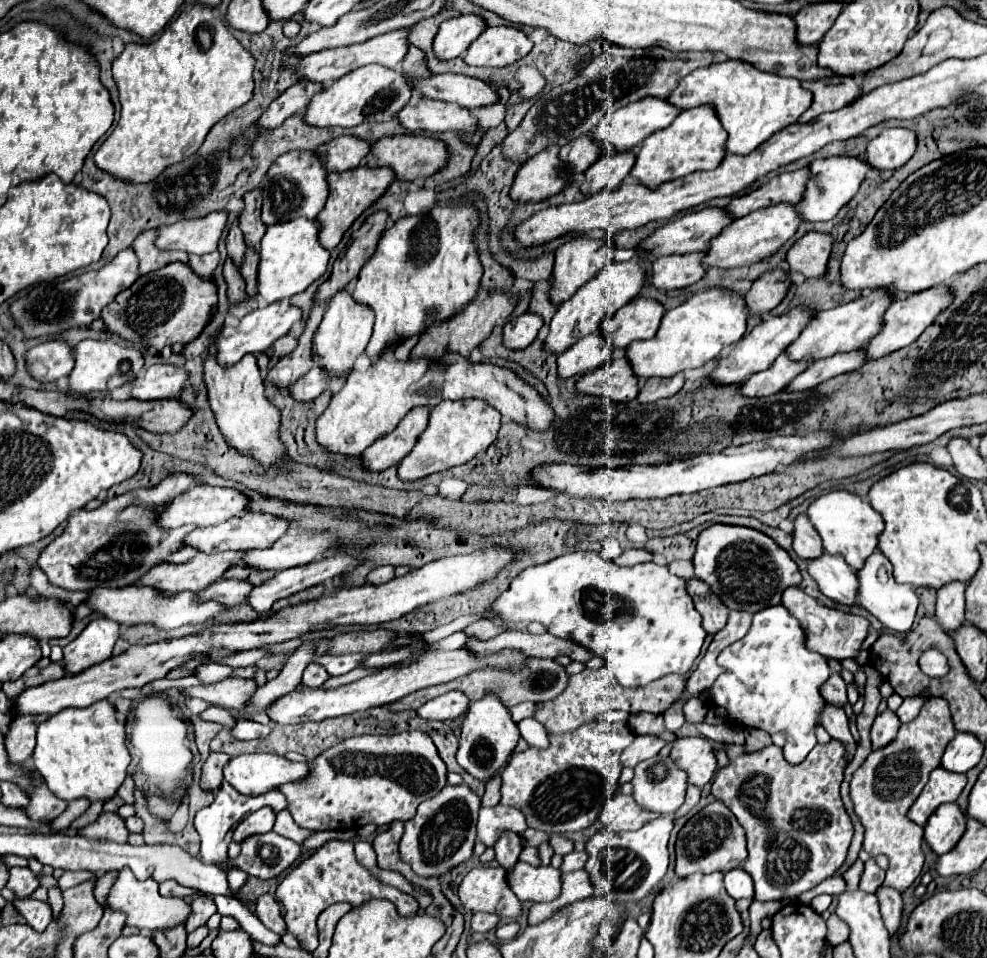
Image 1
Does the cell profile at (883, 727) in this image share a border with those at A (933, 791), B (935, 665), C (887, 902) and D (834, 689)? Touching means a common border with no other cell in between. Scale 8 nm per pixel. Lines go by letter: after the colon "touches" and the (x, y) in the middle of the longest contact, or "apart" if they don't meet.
A: apart
B: apart
C: apart
D: apart

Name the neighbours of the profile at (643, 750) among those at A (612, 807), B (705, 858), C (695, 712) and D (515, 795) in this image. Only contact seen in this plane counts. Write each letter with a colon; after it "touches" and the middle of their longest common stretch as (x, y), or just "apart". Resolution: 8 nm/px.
A: apart
B: apart
C: apart
D: touches (623, 750)

